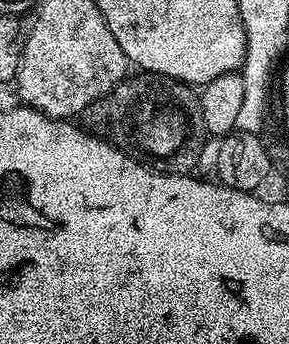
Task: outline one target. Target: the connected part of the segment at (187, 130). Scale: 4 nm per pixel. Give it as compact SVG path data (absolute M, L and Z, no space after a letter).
M134 72L114 85L104 96L100 96L100 100L88 104L88 108L82 110L80 122L89 133L97 138L103 138L104 141L117 146L119 150L126 151L140 162L150 164L153 163L153 158L162 158L160 166L165 173L190 172L202 154L202 145L208 141L198 99L199 95L187 83L176 78L169 78L163 74Z

